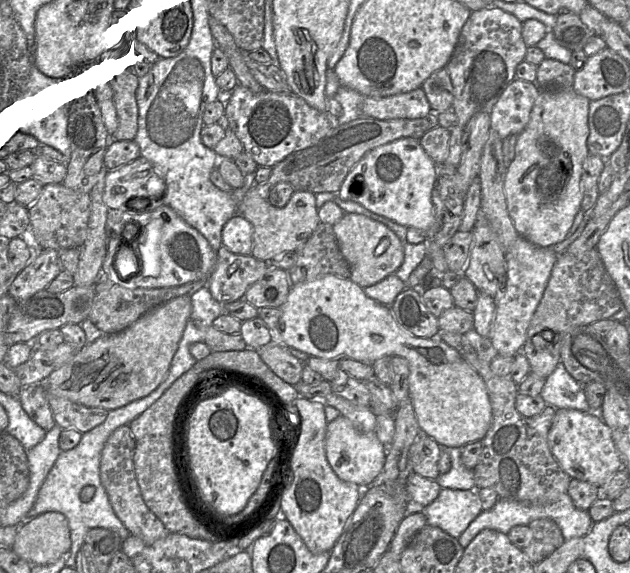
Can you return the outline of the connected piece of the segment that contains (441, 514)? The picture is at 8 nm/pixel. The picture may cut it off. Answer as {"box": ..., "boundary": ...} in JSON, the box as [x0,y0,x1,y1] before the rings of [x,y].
{"box":[424,489,482,539],"boundary":[[[441,489],[438,497],[424,507],[424,516],[427,524],[457,539],[482,511],[477,490]]]}

